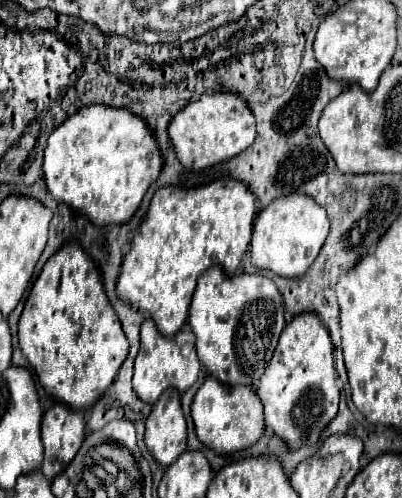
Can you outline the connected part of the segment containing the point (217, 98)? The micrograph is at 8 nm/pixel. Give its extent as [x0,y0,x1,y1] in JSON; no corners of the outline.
[169,93,255,169]

